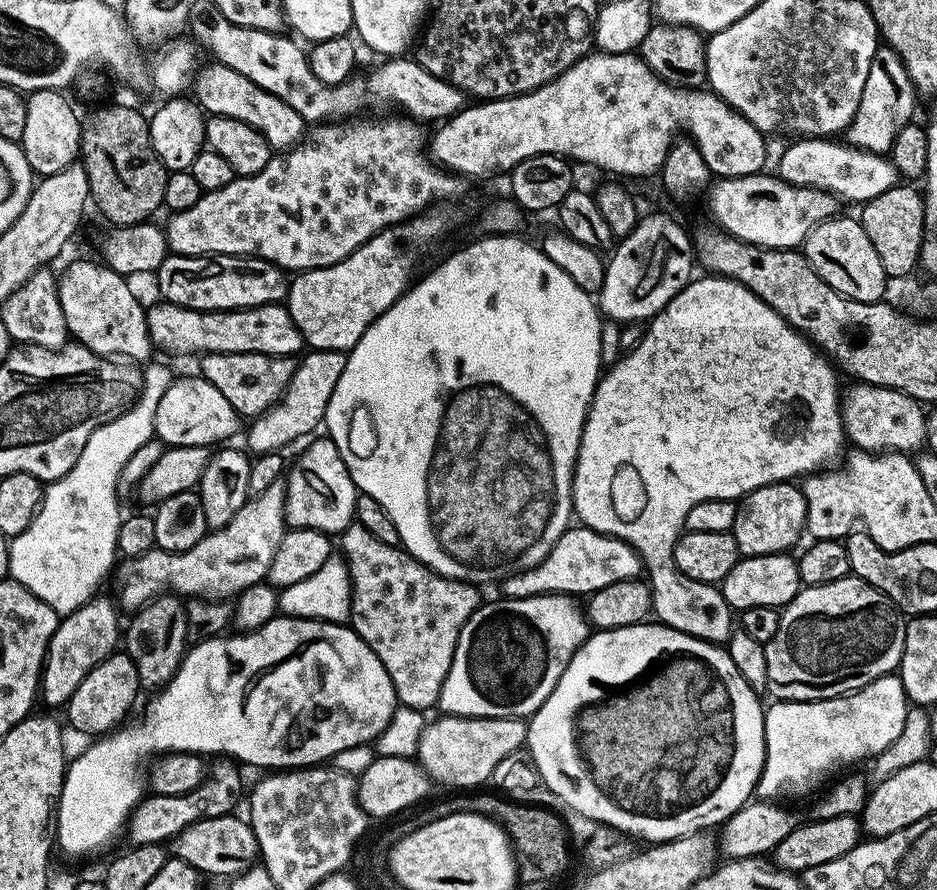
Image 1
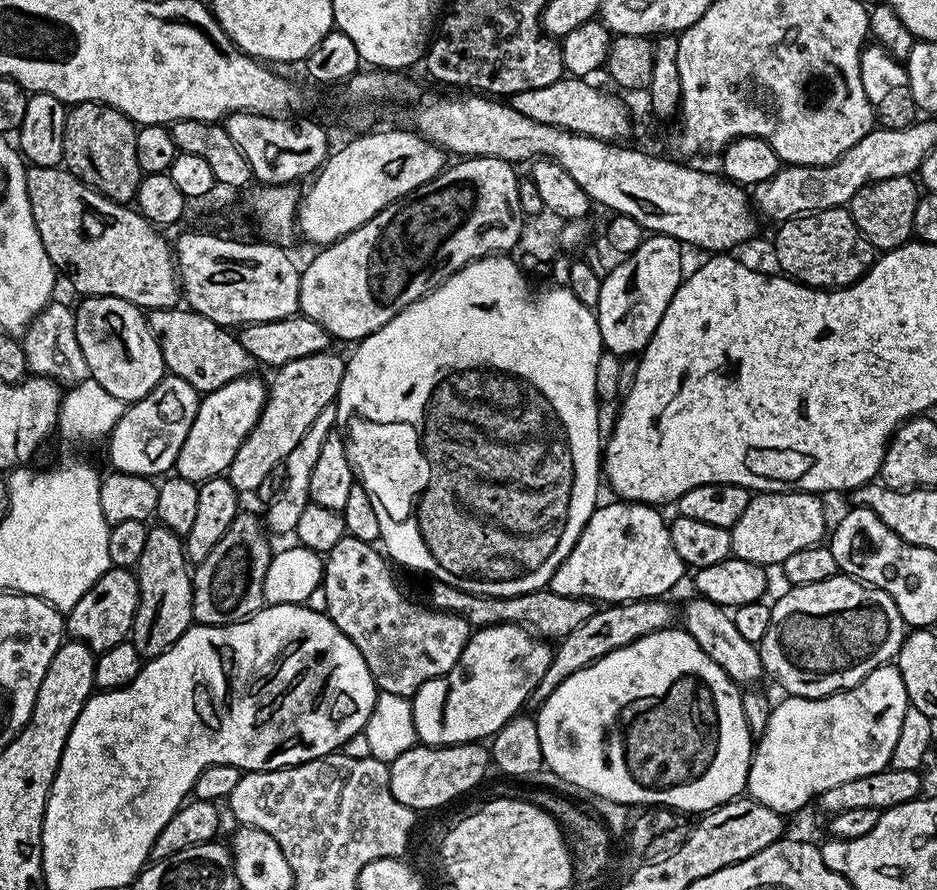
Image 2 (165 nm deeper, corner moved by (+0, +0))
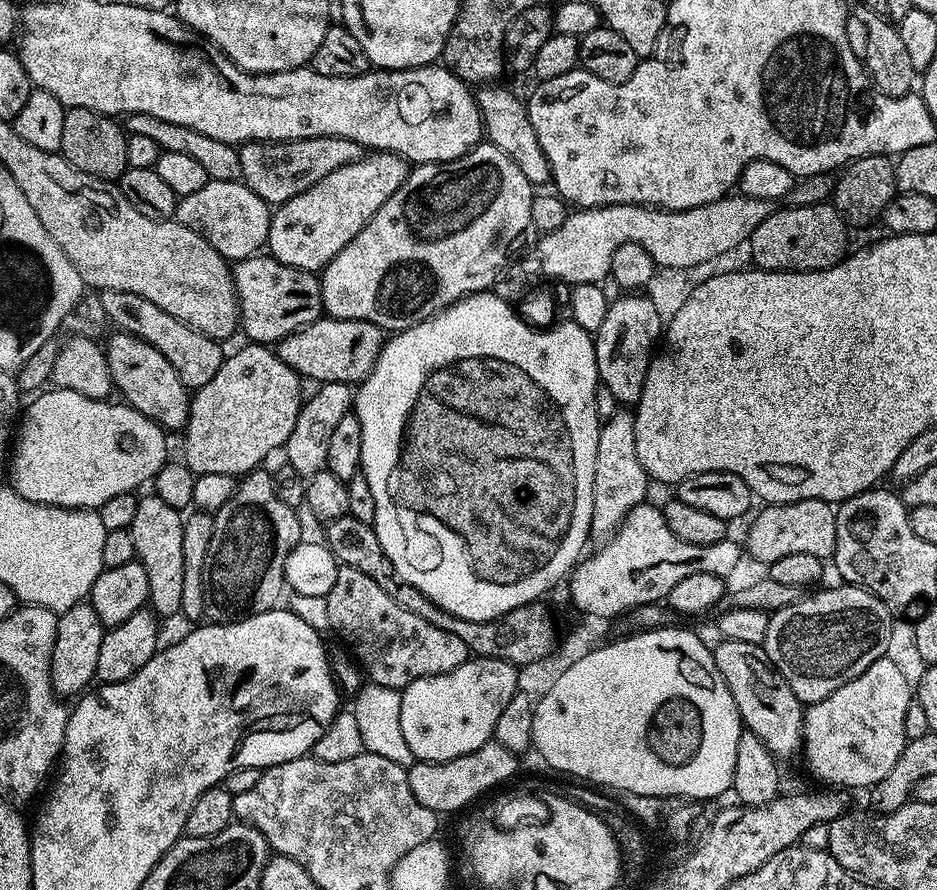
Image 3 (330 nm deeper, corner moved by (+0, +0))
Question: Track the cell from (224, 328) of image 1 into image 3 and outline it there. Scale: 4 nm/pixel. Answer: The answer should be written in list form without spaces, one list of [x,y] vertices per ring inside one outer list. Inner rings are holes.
[[[325,315],[279,340],[274,351],[286,366],[290,366],[290,370],[297,372],[305,381],[359,386],[374,370],[385,343],[385,329],[374,322],[335,320],[333,316]]]

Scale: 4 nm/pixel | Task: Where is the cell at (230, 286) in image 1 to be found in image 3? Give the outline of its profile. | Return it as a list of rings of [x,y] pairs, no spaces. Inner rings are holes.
[[[255,254],[235,261],[232,281],[236,284],[236,297],[240,300],[242,332],[248,335],[249,341],[265,346],[275,345],[291,332],[321,319],[324,312],[320,276],[315,272],[286,266],[270,254]]]

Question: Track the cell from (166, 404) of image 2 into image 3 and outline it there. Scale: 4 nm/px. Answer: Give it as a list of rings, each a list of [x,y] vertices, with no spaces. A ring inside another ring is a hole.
[[[53,387],[52,392],[44,390],[35,397],[36,401],[23,409],[22,415],[18,420],[18,431],[14,436],[14,447],[10,452],[10,469],[12,468],[11,487],[15,488],[18,495],[26,498],[35,504],[53,504],[55,508],[86,508],[89,510],[99,509],[110,498],[114,498],[114,494],[122,494],[123,492],[135,493],[139,484],[151,481],[158,474],[158,470],[169,459],[168,440],[165,429],[159,424],[154,423],[150,418],[146,418],[146,414],[142,414],[138,410],[134,410],[130,405],[117,402],[112,404],[111,399],[95,400],[94,398],[86,398],[82,394],[78,394],[74,390],[66,390],[65,388]]]

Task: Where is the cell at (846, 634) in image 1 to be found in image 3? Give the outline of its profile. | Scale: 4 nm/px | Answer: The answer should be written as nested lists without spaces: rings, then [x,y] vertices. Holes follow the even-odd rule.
[[[840,587],[844,588],[813,591],[808,594],[813,596],[805,595],[768,618],[764,652],[804,706],[817,704],[838,686],[858,678],[887,653],[894,624],[887,606],[867,588]]]

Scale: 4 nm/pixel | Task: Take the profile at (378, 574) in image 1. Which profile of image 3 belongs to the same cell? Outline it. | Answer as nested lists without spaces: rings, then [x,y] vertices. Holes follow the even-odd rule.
[[[337,567],[328,585],[327,598],[328,628],[352,647],[351,655],[362,668],[364,663],[367,679],[378,686],[402,690],[423,676],[453,672],[470,659],[462,638],[438,630],[438,626],[426,622],[426,618],[418,618],[418,614],[410,614],[410,610],[402,610],[402,606],[398,606],[374,578],[366,578],[362,570]]]

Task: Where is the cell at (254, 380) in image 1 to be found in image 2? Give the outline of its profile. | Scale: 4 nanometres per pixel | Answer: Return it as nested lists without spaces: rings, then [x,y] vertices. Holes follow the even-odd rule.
[[[187,307],[154,308],[147,313],[147,318],[162,350],[165,369],[171,375],[182,378],[182,382],[190,382],[198,393],[207,394],[226,386],[226,382],[241,380],[257,367],[256,360],[246,346],[242,346],[235,331],[218,322],[210,322],[210,318]]]

